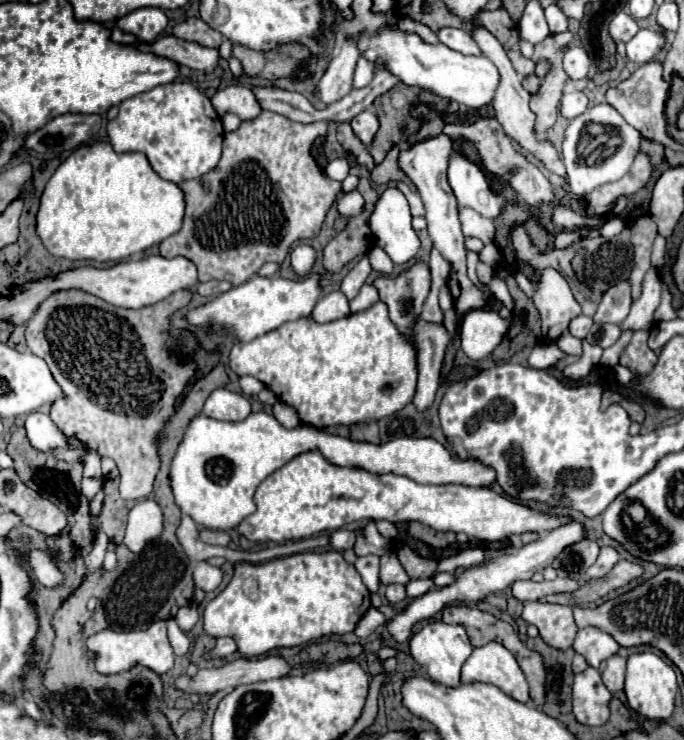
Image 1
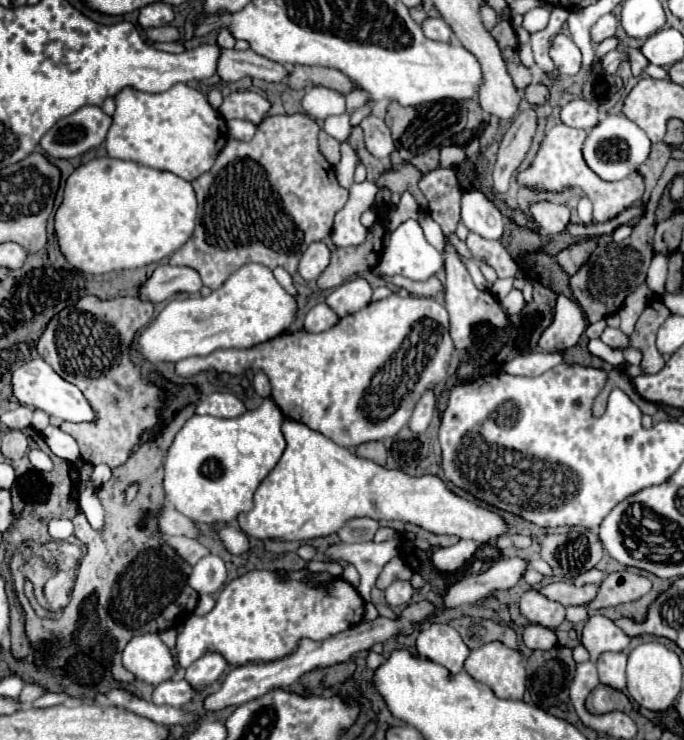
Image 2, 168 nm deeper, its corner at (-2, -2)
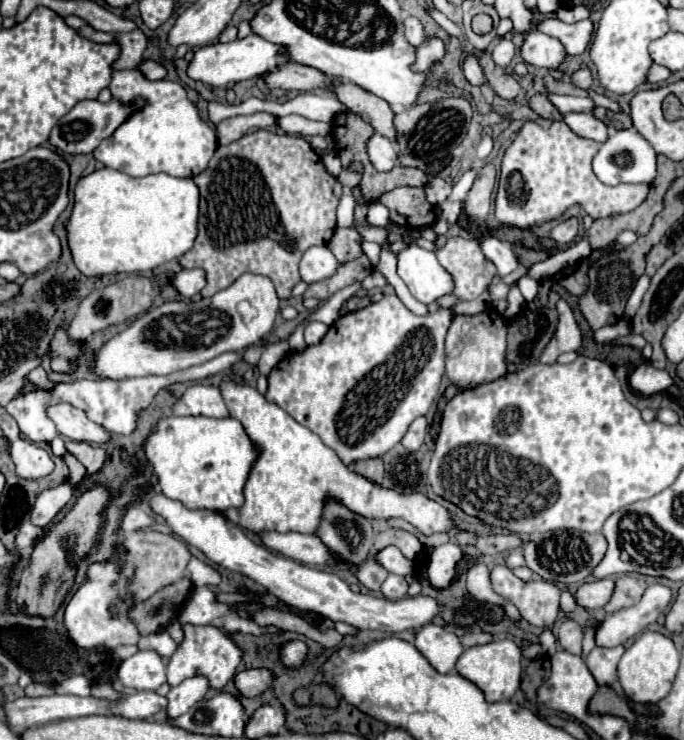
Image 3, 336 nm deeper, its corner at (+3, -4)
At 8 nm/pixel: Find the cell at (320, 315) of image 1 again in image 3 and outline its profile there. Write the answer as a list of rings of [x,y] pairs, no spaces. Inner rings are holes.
[[[319,321],[309,323],[309,325],[305,327],[305,343],[307,343],[307,345],[319,343],[319,341],[325,337],[327,331],[329,331],[329,327],[327,327],[325,323],[319,323]]]

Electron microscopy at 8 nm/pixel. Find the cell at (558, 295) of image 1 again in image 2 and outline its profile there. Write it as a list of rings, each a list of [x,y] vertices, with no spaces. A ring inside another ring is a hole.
[[[558,295],[554,307],[554,319],[550,327],[542,333],[538,345],[544,351],[562,351],[578,343],[586,329],[586,319],[576,301],[566,295]]]

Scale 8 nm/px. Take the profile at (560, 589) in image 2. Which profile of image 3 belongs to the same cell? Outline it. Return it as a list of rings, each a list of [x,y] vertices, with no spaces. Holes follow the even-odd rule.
[[[601,579],[593,583],[585,583],[577,591],[577,603],[585,609],[601,609],[607,605],[615,589],[615,579]]]

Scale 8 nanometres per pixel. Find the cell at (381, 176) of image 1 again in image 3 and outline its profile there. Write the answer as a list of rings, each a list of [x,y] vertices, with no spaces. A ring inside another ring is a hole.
[[[393,189],[393,193],[385,193],[385,197],[379,201],[389,209],[391,223],[397,223],[401,227],[425,229],[437,219],[437,211],[427,203],[423,189]]]

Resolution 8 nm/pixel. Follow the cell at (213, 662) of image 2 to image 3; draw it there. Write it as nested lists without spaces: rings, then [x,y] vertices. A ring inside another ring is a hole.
[[[191,677],[189,681],[183,681],[181,685],[173,687],[167,693],[167,719],[177,719],[183,713],[189,711],[191,705],[195,705],[209,689],[209,683],[205,677]]]

